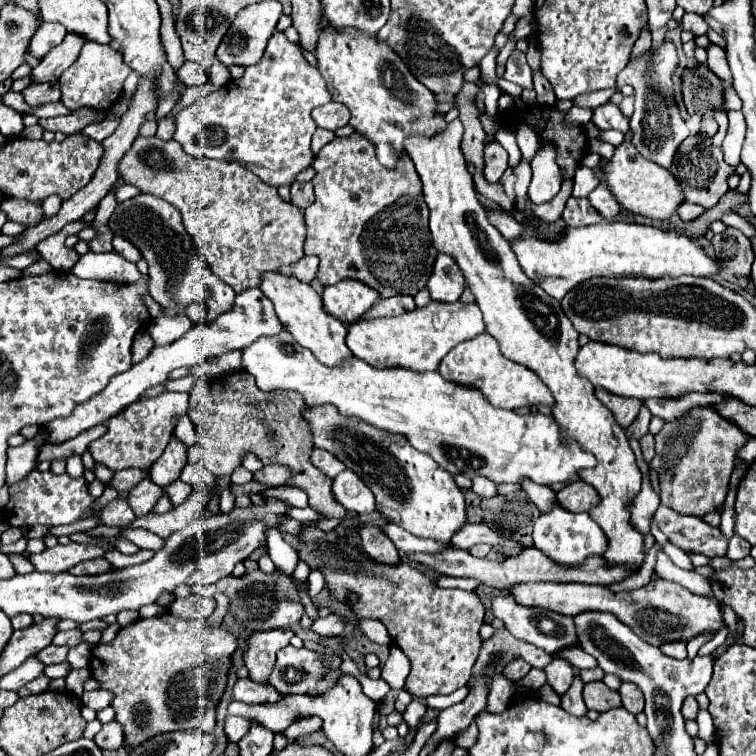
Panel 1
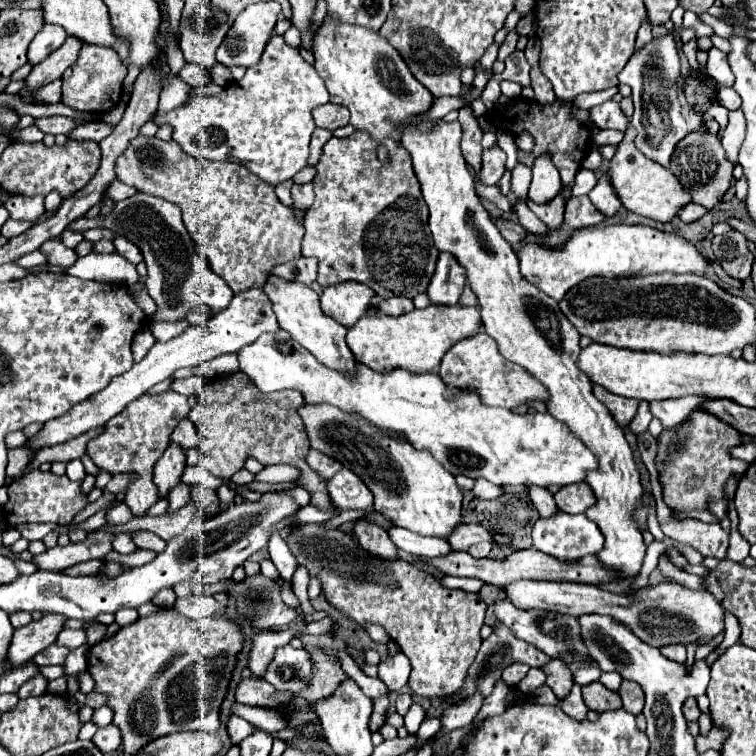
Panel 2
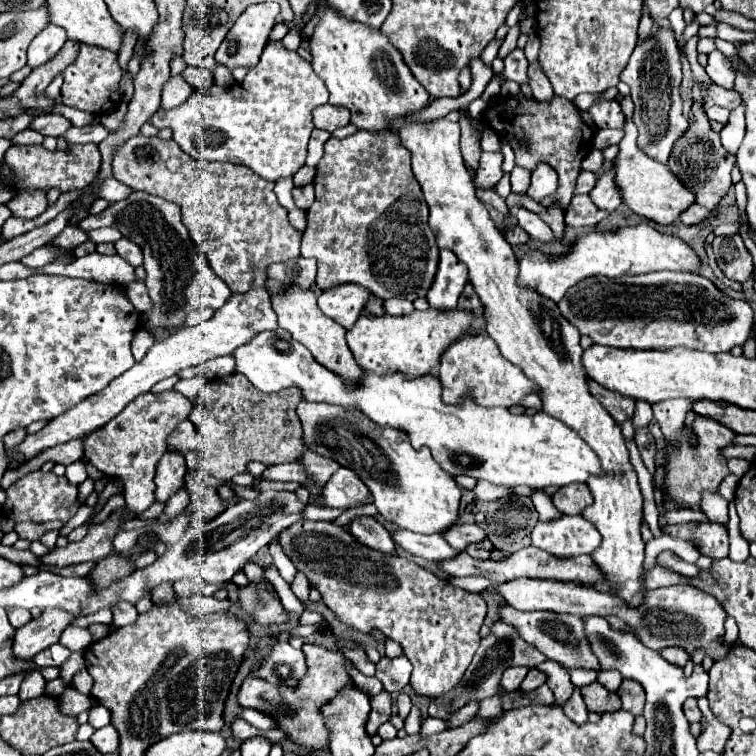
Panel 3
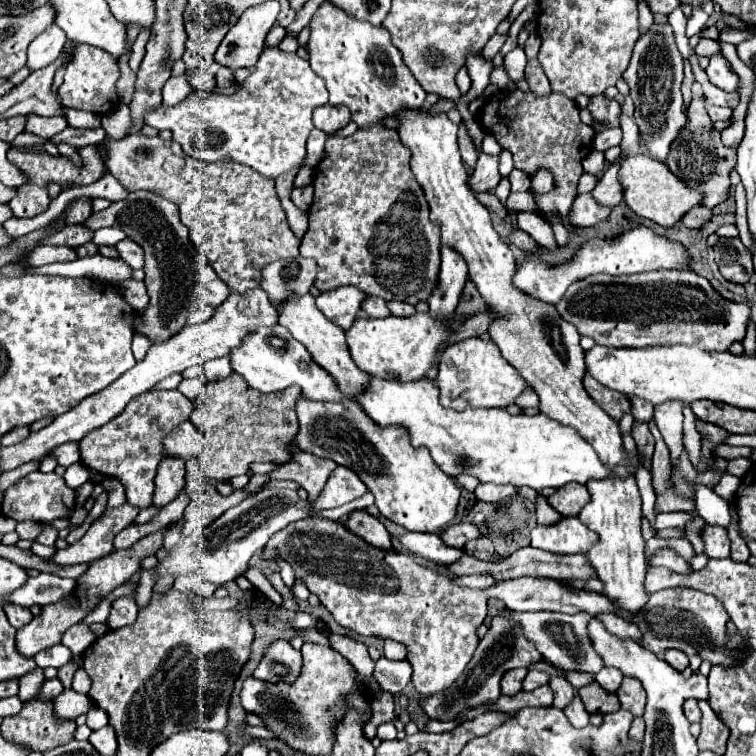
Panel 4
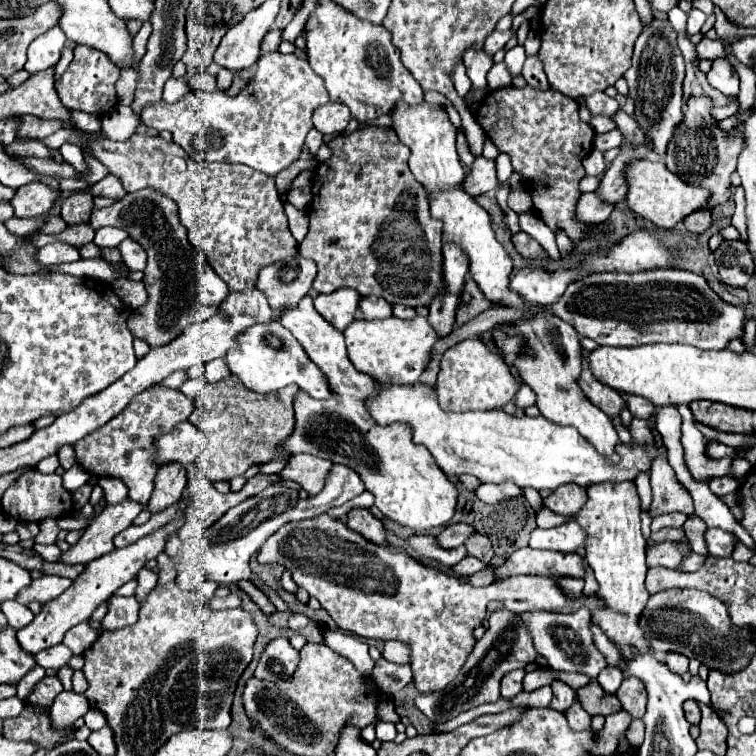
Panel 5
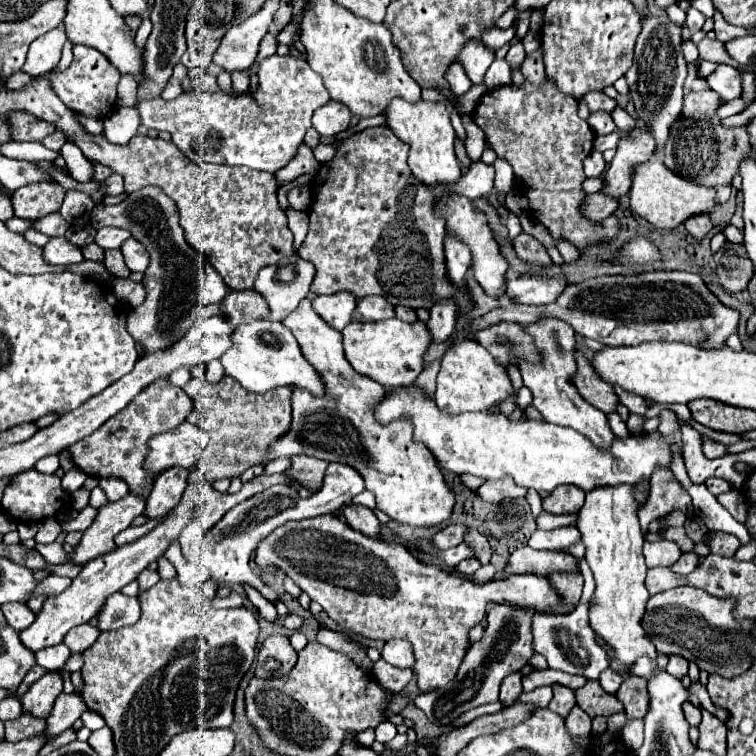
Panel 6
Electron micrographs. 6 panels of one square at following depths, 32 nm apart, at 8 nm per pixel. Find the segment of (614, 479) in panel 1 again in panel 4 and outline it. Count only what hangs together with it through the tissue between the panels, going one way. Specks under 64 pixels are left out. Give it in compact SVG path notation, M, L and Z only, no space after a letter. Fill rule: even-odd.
M406 110L398 116L398 120L400 120L400 128L398 128L400 140L412 152L410 168L412 168L416 180L420 182L420 186L424 190L424 196L428 200L432 224L436 224L440 228L440 244L454 248L464 258L464 262L468 264L468 270L470 270L470 280L476 284L482 300L488 306L488 312L494 316L490 326L488 326L490 338L496 342L502 356L514 368L518 368L518 372L536 390L536 394L540 396L540 412L544 412L546 416L558 420L560 424L572 426L596 450L600 460L604 460L610 468L616 468L618 464L624 462L622 434L620 434L618 422L612 420L596 404L596 400L592 400L588 396L588 392L584 392L582 378L584 378L586 366L584 366L584 350L580 346L580 334L576 332L576 328L572 324L568 324L556 312L554 304L542 304L542 300L536 300L536 298L528 296L526 292L520 292L512 284L514 274L516 274L514 254L508 248L508 244L500 238L500 234L494 230L488 210L476 200L476 196L474 196L474 192L468 184L470 176L468 176L468 172L462 164L462 156L460 156L460 150L458 150L458 124L451 122L445 113L424 116L422 110ZM436 132L442 132L442 138L436 138ZM628 476L628 480L590 480L586 486L592 502L584 506L578 518L600 536L598 544L586 556L596 568L598 578L604 582L604 594L620 608L638 612L646 604L648 592L644 590L646 558L644 538L640 534L642 498L636 486L636 478Z

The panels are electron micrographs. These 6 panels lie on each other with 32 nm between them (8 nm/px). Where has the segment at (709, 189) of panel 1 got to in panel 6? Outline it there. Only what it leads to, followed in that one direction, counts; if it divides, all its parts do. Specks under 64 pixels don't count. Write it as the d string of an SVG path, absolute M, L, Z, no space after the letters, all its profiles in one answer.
M688 92L684 96L684 108L678 122L670 130L670 138L664 148L664 164L692 184L716 188L716 202L724 204L732 194L732 176L738 172L740 158L748 152L746 128L724 128L716 116L718 96L714 92Z

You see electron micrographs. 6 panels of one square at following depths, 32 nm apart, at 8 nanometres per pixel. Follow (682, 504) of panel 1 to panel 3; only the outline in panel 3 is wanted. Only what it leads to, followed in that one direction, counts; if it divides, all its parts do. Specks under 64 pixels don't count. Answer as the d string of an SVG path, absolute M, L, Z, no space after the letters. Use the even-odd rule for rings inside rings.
M696 414L692 428L684 426L680 430L680 448L672 448L672 444L668 444L668 440L664 440L666 442L666 452L664 452L666 496L676 504L684 504L692 510L700 510L702 492L708 490L712 494L718 494L722 480L730 474L728 458L722 454L722 448L732 446L734 438L736 438L736 432L732 432L730 428L724 428L724 424L718 424L716 420L708 420L708 416ZM692 434L694 434L694 444L692 444Z

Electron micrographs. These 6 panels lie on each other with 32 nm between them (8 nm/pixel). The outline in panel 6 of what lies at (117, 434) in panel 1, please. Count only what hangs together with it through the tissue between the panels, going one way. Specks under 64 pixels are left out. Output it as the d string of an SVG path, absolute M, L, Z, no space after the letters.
M156 380L148 388L144 388L120 416L114 416L114 420L108 420L104 428L98 428L88 436L88 440L80 440L80 444L72 444L72 460L74 464L86 472L88 476L98 478L120 478L128 484L130 492L134 496L148 498L150 490L148 486L148 470L144 468L144 454L148 454L148 440L156 434L162 434L166 430L176 428L180 422L186 420L186 416L192 410L192 400L180 390L172 388L166 380Z

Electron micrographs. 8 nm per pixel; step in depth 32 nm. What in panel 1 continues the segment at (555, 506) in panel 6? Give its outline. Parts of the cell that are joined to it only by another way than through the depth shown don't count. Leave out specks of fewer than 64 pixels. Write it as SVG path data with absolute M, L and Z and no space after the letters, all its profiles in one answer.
M576 480L562 488L556 494L556 500L570 512L588 512L588 508L594 508L600 502L600 496L590 484Z

